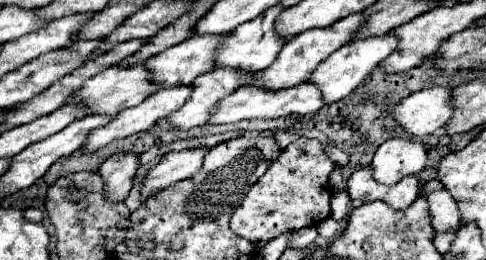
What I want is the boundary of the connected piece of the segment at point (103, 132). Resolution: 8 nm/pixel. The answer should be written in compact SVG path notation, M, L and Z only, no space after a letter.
M191 86L157 90L153 96L147 96L141 104L137 104L129 110L121 110L109 124L89 132L89 140L85 140L81 150L95 152L117 138L125 138L125 136L149 130L159 120L163 120L171 112L179 110L185 104L185 100L189 98L191 90L193 90Z

